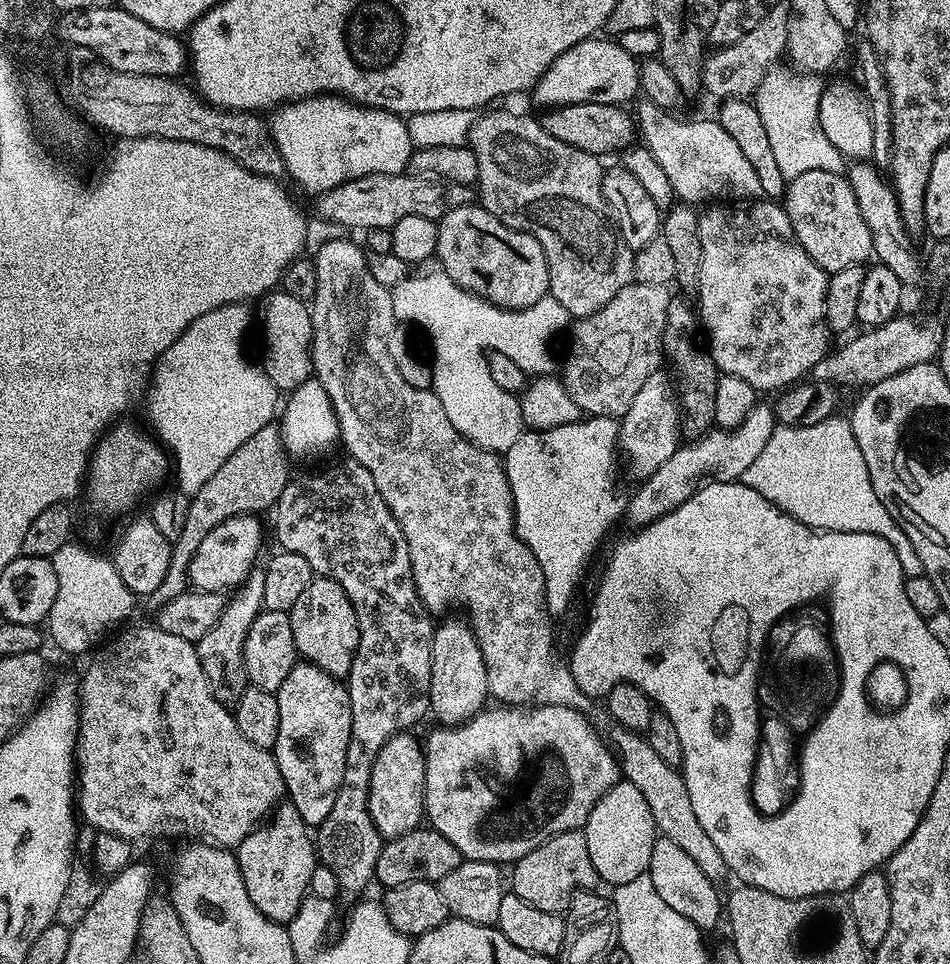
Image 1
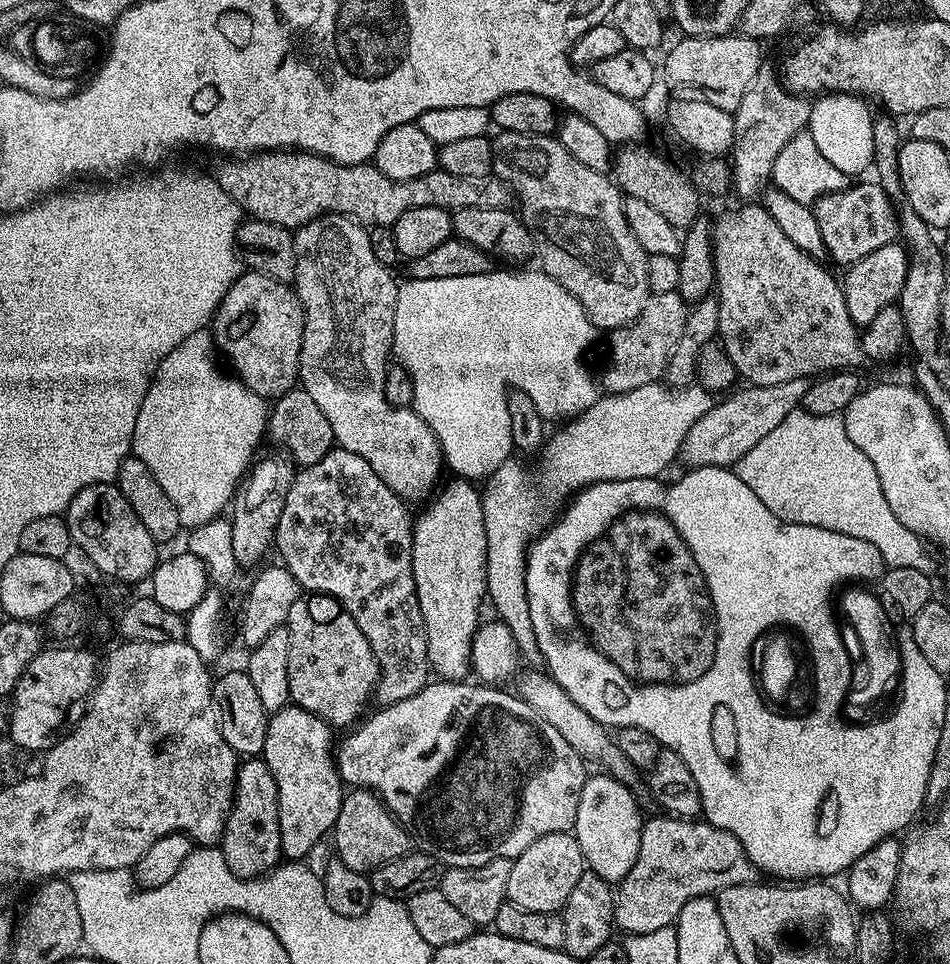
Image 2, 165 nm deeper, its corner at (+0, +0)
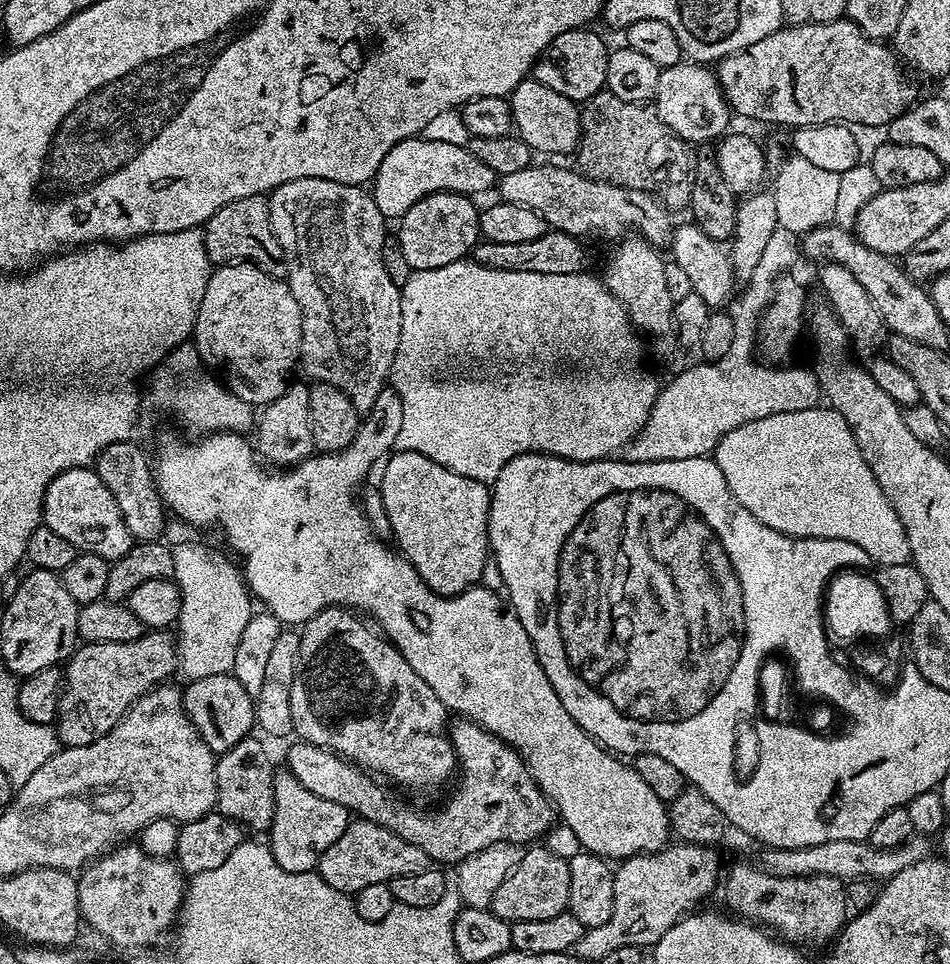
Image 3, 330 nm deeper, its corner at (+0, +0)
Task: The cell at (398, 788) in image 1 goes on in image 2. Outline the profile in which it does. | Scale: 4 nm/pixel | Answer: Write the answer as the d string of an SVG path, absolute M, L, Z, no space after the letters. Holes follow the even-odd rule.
M352 790L345 795L336 819L335 855L351 870L371 874L384 864L394 862L413 851L414 840L409 829L393 816L392 811L374 792Z

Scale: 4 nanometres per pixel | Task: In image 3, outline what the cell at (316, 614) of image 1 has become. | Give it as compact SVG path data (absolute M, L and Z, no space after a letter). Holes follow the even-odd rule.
M333 606L324 608L303 625L300 632L300 649L296 655L296 673L294 682L290 686L290 718L295 735L301 741L317 744L319 748L329 748L337 756L342 756L345 760L360 765L369 773L381 772L382 775L390 776L402 784L436 784L439 780L446 779L451 772L453 775L458 766L456 752L452 749L452 742L446 731L450 724L450 720L446 718L447 709L438 698L438 694L434 694L434 690L430 690L430 686L426 686L426 682L422 682L422 678L418 678L418 674L414 674L414 666L410 666L410 662L406 662L406 658L402 658L400 651L379 631L371 632L363 622L365 623L359 615L353 614L349 609L343 606Z

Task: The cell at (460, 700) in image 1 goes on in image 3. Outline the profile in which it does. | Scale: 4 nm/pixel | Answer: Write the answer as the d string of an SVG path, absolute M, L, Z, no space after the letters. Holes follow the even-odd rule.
M393 451L383 468L384 482L380 486L380 493L390 530L396 534L404 559L412 563L426 586L440 596L457 596L460 592L477 587L483 581L480 579L484 576L484 567L488 562L490 564L488 511L492 498L489 485L474 478L462 478L462 474L454 474L454 470L446 470L446 466L438 466L438 462L417 452Z

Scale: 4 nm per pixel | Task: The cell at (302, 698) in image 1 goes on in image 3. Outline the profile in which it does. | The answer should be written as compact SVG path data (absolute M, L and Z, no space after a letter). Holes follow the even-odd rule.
M287 770L277 771L274 782L274 818L270 829L270 847L278 866L287 872L310 872L319 865L322 854L342 838L342 830L350 823L349 809L338 802L318 798Z

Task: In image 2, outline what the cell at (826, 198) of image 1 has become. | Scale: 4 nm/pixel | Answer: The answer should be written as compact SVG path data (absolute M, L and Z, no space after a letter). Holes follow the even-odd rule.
M878 182L853 183L846 190L822 197L814 211L827 253L841 266L847 266L866 258L866 254L874 254L878 246L893 243L898 236L898 208L892 204L893 197Z

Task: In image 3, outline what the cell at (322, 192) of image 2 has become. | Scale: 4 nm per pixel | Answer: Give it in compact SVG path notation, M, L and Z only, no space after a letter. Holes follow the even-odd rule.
M533 163L514 174L499 177L499 203L510 206L523 206L525 210L534 210L538 218L548 224L549 229L565 232L577 238L588 236L625 235L627 228L641 228L643 239L653 246L667 245L671 241L674 223L669 209L654 196L645 195L644 208L637 197L622 186L607 184L605 180L592 180L583 172L572 168L559 168L556 164Z

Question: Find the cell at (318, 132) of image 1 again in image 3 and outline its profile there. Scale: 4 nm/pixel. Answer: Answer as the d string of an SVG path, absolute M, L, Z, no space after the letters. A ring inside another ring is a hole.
M413 138L398 142L398 146L382 158L382 166L378 166L370 195L385 218L399 218L410 210L410 206L414 206L414 202L422 202L422 198L435 192L463 192L465 196L476 198L479 192L488 192L491 188L493 191L497 184L494 170L478 162L467 147Z

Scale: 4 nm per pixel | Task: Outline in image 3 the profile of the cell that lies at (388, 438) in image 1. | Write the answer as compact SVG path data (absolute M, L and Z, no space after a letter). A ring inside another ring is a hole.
M298 178L286 182L272 189L267 202L274 234L281 238L293 236L286 244L291 256L286 283L298 302L302 318L299 367L304 367L305 374L313 376L313 381L333 384L342 390L356 411L366 414L386 384L385 377L383 380L372 368L391 369L402 334L400 288L390 282L390 274L382 267L386 218L363 187L326 178Z

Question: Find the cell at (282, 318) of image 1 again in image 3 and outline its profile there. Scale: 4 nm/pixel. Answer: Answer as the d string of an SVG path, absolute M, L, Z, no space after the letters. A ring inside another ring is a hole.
M222 264L208 277L206 294L202 294L202 302L198 306L198 314L196 315L194 343L198 350L198 354L204 360L204 363L208 365L209 369L217 370L216 368L221 368L221 370L228 375L229 381L227 380L227 383L230 385L232 395L240 398L242 402L246 402L253 406L263 406L270 402L274 402L274 398L278 398L285 390L287 390L290 383L290 377L288 377L288 375L291 374L292 367L294 369L297 367L300 358L301 338L302 318L300 317L300 311L298 310L298 302L283 279L266 274L254 264Z

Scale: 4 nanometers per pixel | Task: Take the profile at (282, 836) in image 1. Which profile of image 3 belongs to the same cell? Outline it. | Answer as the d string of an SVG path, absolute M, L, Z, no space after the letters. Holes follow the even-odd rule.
M255 738L238 742L216 761L216 803L219 815L246 826L252 832L267 833L274 818L274 767L268 752Z

